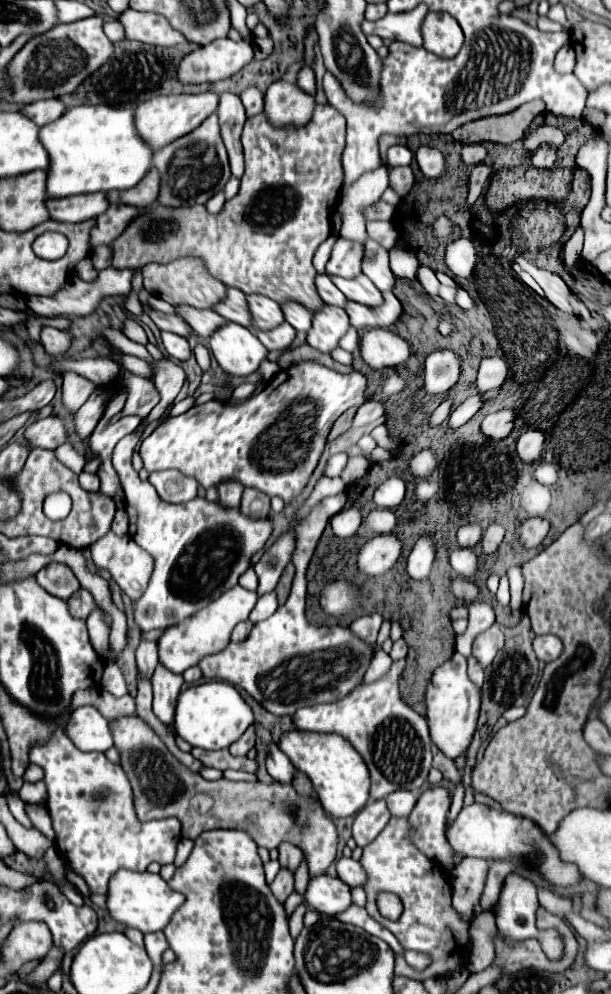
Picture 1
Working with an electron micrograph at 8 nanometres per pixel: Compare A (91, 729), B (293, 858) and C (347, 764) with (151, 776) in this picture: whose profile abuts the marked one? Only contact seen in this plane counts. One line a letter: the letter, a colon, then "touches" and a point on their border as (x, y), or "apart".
A: touches (112, 732)
B: touches (293, 844)
C: touches (322, 807)

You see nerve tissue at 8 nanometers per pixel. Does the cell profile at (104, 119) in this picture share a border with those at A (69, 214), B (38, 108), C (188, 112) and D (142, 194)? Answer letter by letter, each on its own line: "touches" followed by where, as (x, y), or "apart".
A: touches (77, 194)
B: touches (54, 120)
C: touches (138, 135)
D: touches (134, 185)

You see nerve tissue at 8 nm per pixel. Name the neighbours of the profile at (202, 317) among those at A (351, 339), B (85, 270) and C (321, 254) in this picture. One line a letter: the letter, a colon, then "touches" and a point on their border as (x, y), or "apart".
A: apart
B: apart
C: apart

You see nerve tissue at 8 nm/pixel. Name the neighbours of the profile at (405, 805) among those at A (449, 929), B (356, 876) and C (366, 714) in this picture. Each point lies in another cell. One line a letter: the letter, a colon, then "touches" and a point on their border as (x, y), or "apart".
A: touches (398, 817)
B: apart
C: touches (401, 790)

